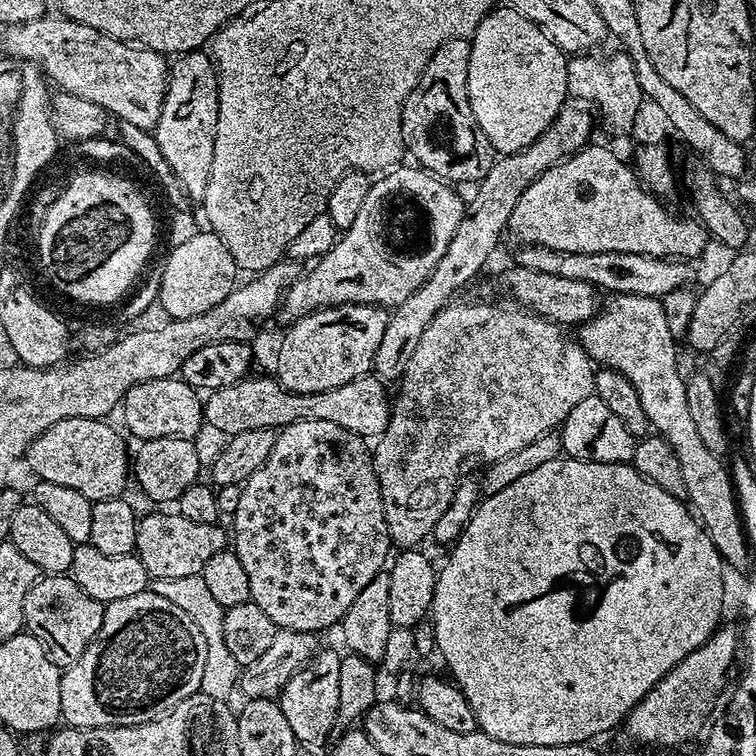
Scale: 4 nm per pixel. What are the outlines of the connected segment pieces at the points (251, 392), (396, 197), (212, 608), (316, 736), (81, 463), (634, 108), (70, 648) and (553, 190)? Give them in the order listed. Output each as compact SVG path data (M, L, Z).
M249 375L234 386L217 388L203 401L204 418L210 426L222 430L225 437L242 434L242 430L281 429L299 420L306 422L334 422L342 430L355 432L361 438L379 438L386 430L390 415L390 396L384 393L385 385L379 376L360 376L346 386L318 394L287 392L280 381L268 376Z
M405 166L393 167L387 174L373 179L372 185L370 186L370 194L366 194L366 199L362 202L362 207L358 209L358 214L354 217L354 223L352 223L349 228L343 229L342 235L337 239L335 246L309 267L312 269L309 270L308 276L306 272L306 274L301 274L296 277L295 282L292 283L287 292L285 292L282 301L282 316L284 312L285 321L300 320L304 316L316 312L319 308L333 308L339 304L395 306L402 303L406 298L410 298L410 294L414 294L414 290L418 290L418 286L422 286L422 282L426 282L428 275L434 271L442 256L446 254L446 248L450 246L450 242L454 238L454 232L458 230L458 224L462 222L462 218L466 214L466 204L465 201L460 201L459 194L455 192L457 189L453 187L451 183L441 180L439 176L434 176L430 172L425 172L424 169L419 166L411 166L412 168L404 167Z
M162 578L161 580L152 580L150 591L158 594L162 598L174 602L178 610L182 610L198 630L202 630L202 638L206 638L206 667L202 670L202 686L200 691L206 693L210 698L221 702L227 701L227 696L239 685L242 680L242 666L234 662L230 650L226 647L226 642L222 638L222 618L224 610L218 606L218 601L202 586L194 586L193 578Z
M317 651L316 655L295 672L280 691L278 703L282 714L286 714L286 723L294 730L297 745L317 746L332 732L332 727L338 723L339 700L338 678L341 653Z
M66 418L62 422L54 422L50 430L34 438L26 453L28 468L36 475L35 479L54 482L54 486L70 486L70 490L78 490L82 498L93 502L117 499L123 493L120 491L130 484L130 448L128 452L124 445L125 437L120 437L108 422L104 418Z
M576 54L568 60L566 86L569 97L577 96L585 105L596 107L595 115L612 132L631 133L634 118L638 115L639 106L646 99L639 88L635 64L626 54L620 56L596 56L597 54Z
M68 574L41 575L34 582L34 586L30 586L30 590L26 594L24 628L31 636L38 638L38 642L42 642L49 658L61 670L69 668L74 662L78 662L82 650L86 650L86 646L94 638L94 634L98 634L103 617L104 605L99 604L94 598L90 598L90 594L86 594L86 590L82 590L82 586L78 586L78 582L74 582L71 575Z
M592 142L567 160L550 166L550 170L543 172L524 191L522 198L518 198L518 206L514 206L514 214L508 219L508 228L514 235L521 236L521 241L541 244L559 252L594 254L618 250L630 254L679 258L685 262L695 261L695 256L702 255L704 247L710 244L708 231L699 219L687 220L684 216L675 216L664 203L655 192L649 192L641 184L635 167L629 161L627 164L619 160L610 149Z

